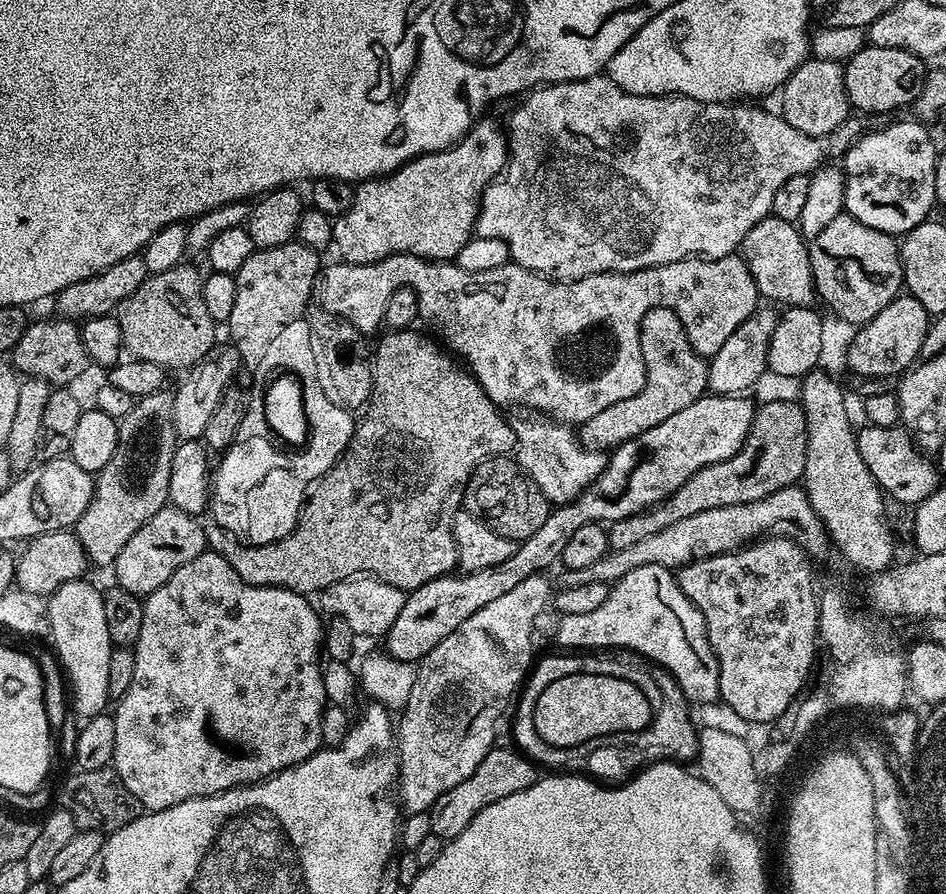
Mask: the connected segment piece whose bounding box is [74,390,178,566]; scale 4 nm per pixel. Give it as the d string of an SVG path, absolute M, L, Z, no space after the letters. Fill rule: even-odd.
M161 390L150 394L149 396L141 396L135 401L130 410L130 414L126 414L123 420L119 421L120 433L118 434L118 446L114 450L114 458L110 458L110 462L106 462L106 466L95 477L94 487L92 489L92 497L90 498L90 506L86 506L86 510L82 514L79 522L75 524L74 531L78 542L82 546L82 550L88 555L89 561L93 565L108 564L115 565L118 554L122 554L122 546L126 546L126 542L130 542L130 538L134 538L134 534L138 534L138 530L142 530L142 526L146 522L150 522L150 518L154 518L154 514L158 514L158 510L162 510L168 504L168 491L170 490L170 466L174 462L174 450L178 443L176 428L172 424L174 418L174 396L171 391Z

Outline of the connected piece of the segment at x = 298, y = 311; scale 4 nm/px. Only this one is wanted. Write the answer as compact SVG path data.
M293 242L273 248L258 248L250 258L246 258L246 262L242 262L242 270L235 275L234 310L226 321L226 328L232 335L229 336L230 342L245 365L259 365L270 342L278 338L278 330L305 315L322 271L320 256L317 249Z

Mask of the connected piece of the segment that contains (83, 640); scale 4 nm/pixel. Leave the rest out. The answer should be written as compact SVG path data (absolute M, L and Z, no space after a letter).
M81 578L58 586L48 602L48 631L52 636L51 647L60 661L60 667L70 685L70 708L80 715L81 721L101 715L110 703L108 695L110 654L114 647L110 630L106 630L106 606L104 592Z

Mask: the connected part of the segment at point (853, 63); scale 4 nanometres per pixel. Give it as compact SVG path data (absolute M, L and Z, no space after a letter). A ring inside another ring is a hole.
M865 46L844 64L849 105L860 112L896 112L915 105L924 89L925 61L905 48Z

